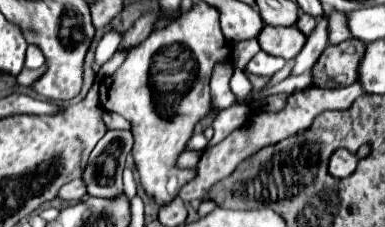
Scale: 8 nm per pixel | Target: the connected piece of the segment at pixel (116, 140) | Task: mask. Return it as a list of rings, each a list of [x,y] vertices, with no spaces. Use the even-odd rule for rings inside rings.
[[[107,130],[89,154],[89,162],[83,168],[83,180],[89,196],[115,198],[123,192],[121,172],[125,158],[133,148],[133,134],[123,130]]]

